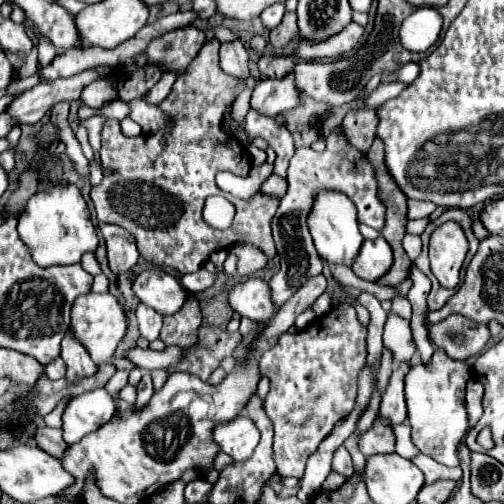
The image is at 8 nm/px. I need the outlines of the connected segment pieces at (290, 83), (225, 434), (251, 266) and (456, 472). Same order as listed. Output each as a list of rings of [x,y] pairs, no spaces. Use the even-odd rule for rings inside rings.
[[[286,76],[282,80],[262,78],[250,98],[250,108],[262,116],[278,116],[294,106],[298,106],[298,88],[294,86],[294,76]]]
[[[238,414],[230,422],[216,424],[212,428],[212,436],[220,450],[232,456],[234,460],[248,460],[260,440],[258,428],[244,414]]]
[[[234,244],[228,250],[238,256],[238,276],[254,274],[268,264],[266,254],[256,244]]]
[[[418,454],[416,458],[412,458],[412,462],[422,470],[424,474],[424,482],[430,484],[430,482],[436,482],[440,478],[450,478],[454,482],[458,482],[462,478],[462,468],[456,466],[456,468],[448,468],[448,466],[442,466],[438,462],[434,462],[430,456],[426,454]]]

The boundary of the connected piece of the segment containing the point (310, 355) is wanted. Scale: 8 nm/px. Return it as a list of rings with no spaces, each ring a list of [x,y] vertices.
[[[330,310],[318,320],[322,328],[306,328],[300,334],[282,334],[280,342],[262,354],[258,366],[270,378],[270,392],[264,398],[264,410],[274,424],[274,462],[282,478],[304,476],[304,466],[310,454],[316,452],[320,442],[332,432],[334,424],[350,414],[356,400],[356,376],[366,364],[366,328],[358,322],[356,312]]]

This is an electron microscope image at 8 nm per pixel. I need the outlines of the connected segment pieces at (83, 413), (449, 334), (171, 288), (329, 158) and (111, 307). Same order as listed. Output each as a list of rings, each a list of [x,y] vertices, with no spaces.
[[[104,388],[84,392],[72,398],[62,414],[62,438],[66,444],[78,442],[82,436],[98,430],[110,416],[116,406],[110,394]]]
[[[452,314],[438,324],[428,326],[430,340],[456,360],[468,360],[480,354],[490,340],[488,326],[476,324],[462,314]]]
[[[150,266],[138,274],[132,288],[142,304],[154,308],[162,316],[180,312],[186,302],[186,290],[180,280],[172,272],[158,266]]]
[[[336,128],[330,138],[326,140],[326,150],[322,154],[314,152],[312,148],[298,148],[294,156],[290,158],[290,168],[288,168],[288,192],[280,200],[280,206],[272,218],[272,236],[276,242],[276,250],[280,256],[280,272],[276,272],[268,286],[272,290],[272,302],[274,308],[280,310],[292,294],[312,276],[322,272],[322,258],[318,256],[310,232],[306,228],[306,218],[310,212],[310,204],[314,200],[314,192],[318,188],[332,188],[344,192],[358,208],[358,220],[362,224],[368,224],[376,230],[382,230],[384,226],[384,208],[382,202],[376,196],[376,180],[374,172],[370,168],[370,162],[362,152],[352,148],[342,134],[340,128]]]
[[[88,292],[86,296],[80,296],[74,302],[70,330],[76,332],[76,338],[86,346],[86,350],[90,352],[90,356],[92,356],[92,360],[96,364],[110,362],[112,356],[114,356],[114,352],[116,352],[116,348],[118,348],[118,344],[124,340],[124,336],[128,332],[130,318],[126,316],[126,312],[122,308],[124,306],[110,292],[106,292],[106,294]]]

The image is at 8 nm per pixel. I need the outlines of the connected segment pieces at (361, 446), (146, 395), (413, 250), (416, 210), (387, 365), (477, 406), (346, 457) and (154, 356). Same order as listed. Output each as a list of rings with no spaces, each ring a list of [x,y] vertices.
[[[374,422],[374,426],[370,430],[366,430],[360,438],[358,438],[358,450],[364,456],[372,456],[372,454],[382,454],[382,452],[394,452],[394,432],[390,426],[378,424]]]
[[[145,374],[137,385],[137,399],[135,402],[136,409],[140,410],[142,406],[145,406],[154,393],[155,390],[153,387],[151,375]]]
[[[404,236],[404,250],[406,254],[414,260],[418,254],[420,254],[420,248],[422,248],[422,242],[420,242],[420,236]]]
[[[408,200],[408,220],[418,220],[418,218],[430,218],[438,206],[432,202],[422,202],[422,200]]]
[[[384,350],[384,352],[386,352],[386,362],[382,362],[382,366],[378,370],[378,392],[380,392],[380,396],[384,394],[384,390],[388,386],[388,380],[390,380],[390,374],[396,368],[394,362],[392,362],[392,354],[388,350]]]
[[[470,378],[466,386],[466,410],[468,410],[468,432],[470,432],[476,426],[478,418],[482,418],[482,384],[474,378]]]
[[[342,446],[336,450],[334,454],[334,460],[332,460],[332,472],[338,472],[342,474],[344,478],[350,478],[354,474],[354,468],[352,468],[352,460],[350,460],[350,454],[348,450]]]
[[[170,346],[164,352],[154,352],[154,350],[144,350],[144,348],[130,348],[122,354],[124,360],[130,360],[134,366],[142,370],[156,370],[156,368],[168,368],[180,360],[180,348]]]

